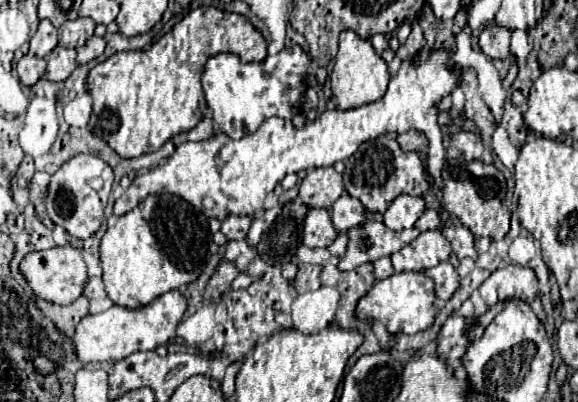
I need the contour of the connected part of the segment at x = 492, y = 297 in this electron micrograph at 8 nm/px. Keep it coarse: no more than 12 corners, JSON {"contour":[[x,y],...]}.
{"contour":[[504,265],[482,285],[488,305],[538,295],[538,279],[530,267]]}

